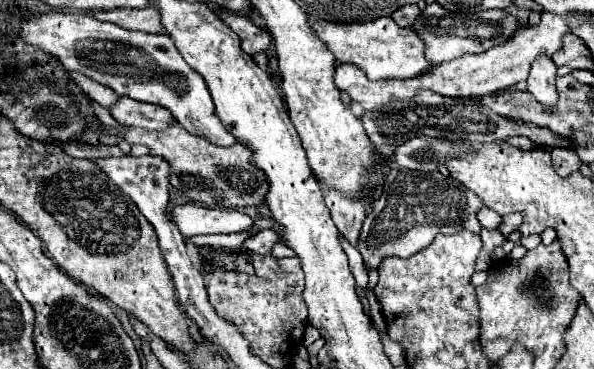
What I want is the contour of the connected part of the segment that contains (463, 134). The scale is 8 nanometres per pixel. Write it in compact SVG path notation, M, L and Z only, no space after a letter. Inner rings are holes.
M422 90L416 94L410 102L394 102L386 104L382 108L376 108L374 112L366 112L362 116L364 128L376 148L380 148L386 156L390 156L390 150L394 150L398 144L402 144L406 138L414 134L426 134L426 136L446 136L452 140L466 140L470 144L490 144L490 142L500 142L510 136L526 136L534 140L536 144L546 144L546 146L570 146L570 142L548 128L540 128L534 124L512 124L508 118L502 118L496 112L490 112L486 106L478 104L478 98L470 100L452 100L428 90Z

